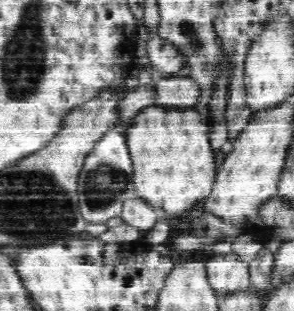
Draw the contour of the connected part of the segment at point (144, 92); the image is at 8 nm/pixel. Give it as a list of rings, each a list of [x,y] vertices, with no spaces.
[[[137,86],[127,89],[117,103],[117,127],[125,131],[134,122],[133,119],[145,109],[153,105],[153,87]]]

